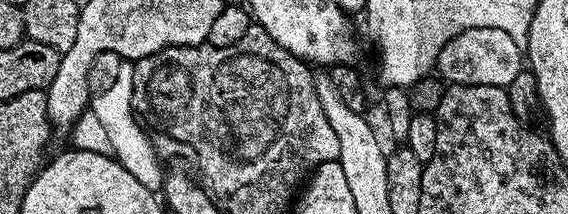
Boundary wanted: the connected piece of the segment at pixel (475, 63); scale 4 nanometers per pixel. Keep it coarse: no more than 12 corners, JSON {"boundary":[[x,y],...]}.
{"boundary":[[466,29],[435,70],[448,85],[507,89],[525,70],[510,33]]}

